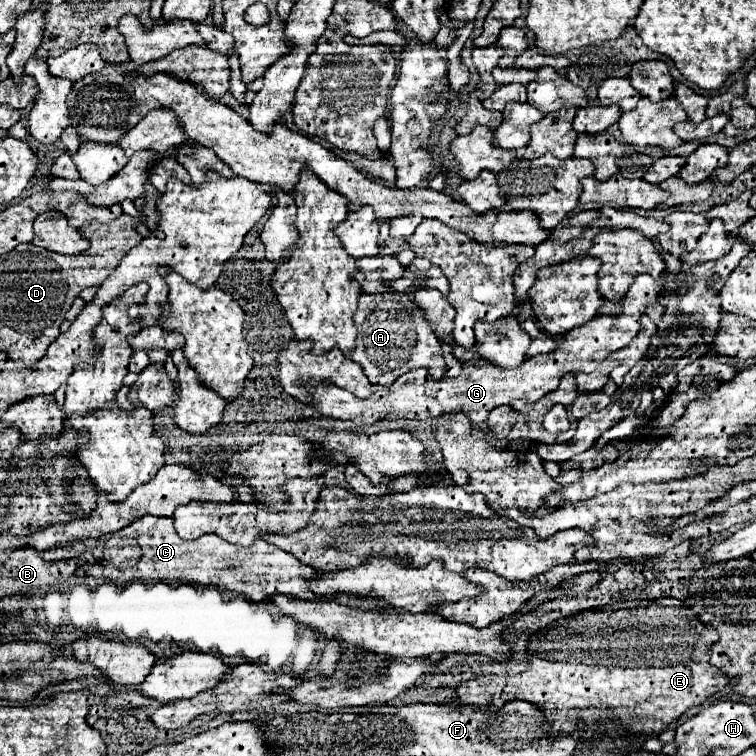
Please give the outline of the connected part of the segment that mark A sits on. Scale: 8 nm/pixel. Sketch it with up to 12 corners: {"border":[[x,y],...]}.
{"border":[[362,293],[352,359],[370,383],[410,369],[444,377],[440,341],[422,311],[404,303],[372,311]]}

